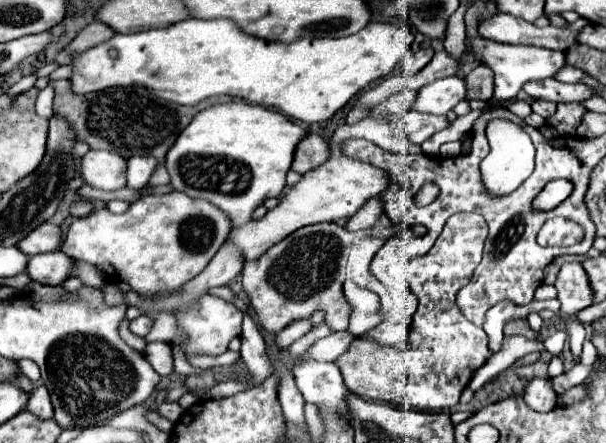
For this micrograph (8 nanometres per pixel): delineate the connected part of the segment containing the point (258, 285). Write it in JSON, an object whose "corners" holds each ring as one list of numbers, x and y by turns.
{"corners":[[337,223,307,225,267,249,259,259,245,263,243,289,261,325,271,333,279,333,291,321,311,317,315,309,323,309,327,325,333,331,345,331,351,313,351,307,343,297,345,265,353,241,357,237,363,237,363,233,381,235,381,227,361,231,359,235,349,233]]}

